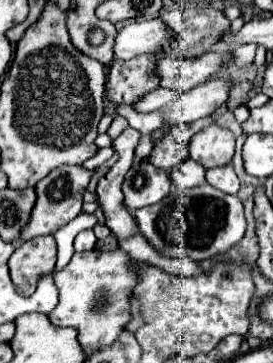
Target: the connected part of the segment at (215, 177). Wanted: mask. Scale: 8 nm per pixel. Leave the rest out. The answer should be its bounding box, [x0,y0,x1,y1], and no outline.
[206,163,240,193]

